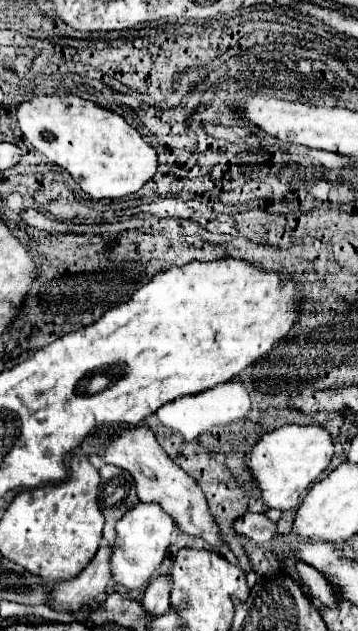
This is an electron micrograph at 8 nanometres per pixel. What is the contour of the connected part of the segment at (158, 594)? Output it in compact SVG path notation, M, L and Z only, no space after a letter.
M158 575L150 585L146 587L142 605L148 611L148 615L160 615L166 613L170 607L170 587L172 585L172 575Z

